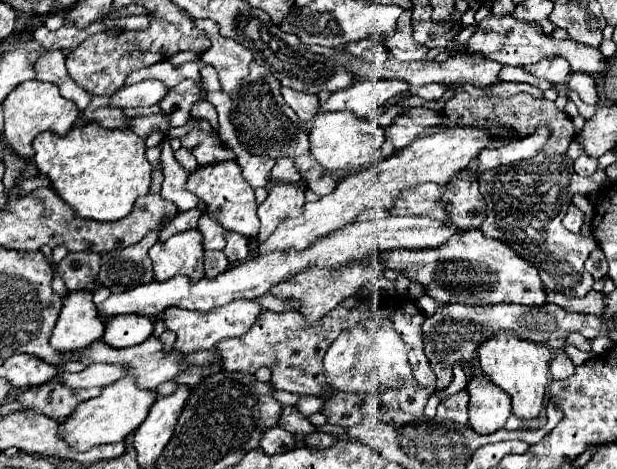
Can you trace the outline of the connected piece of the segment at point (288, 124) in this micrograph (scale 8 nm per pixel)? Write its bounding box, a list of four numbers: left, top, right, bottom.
[231,62,339,196]

